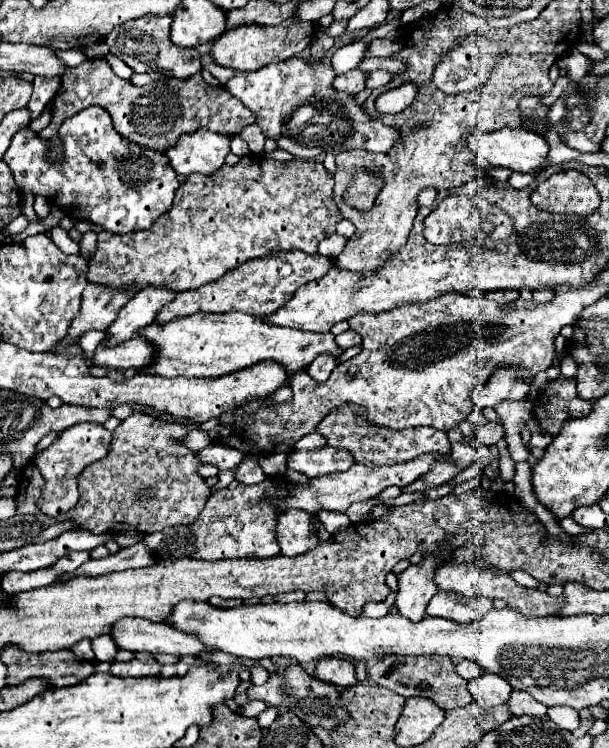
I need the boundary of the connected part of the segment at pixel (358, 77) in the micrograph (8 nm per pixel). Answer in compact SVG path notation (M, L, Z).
M348 70L340 76L336 76L336 82L334 82L334 88L338 92L348 92L348 94L358 94L360 90L366 88L366 78L368 74L362 72L362 70Z

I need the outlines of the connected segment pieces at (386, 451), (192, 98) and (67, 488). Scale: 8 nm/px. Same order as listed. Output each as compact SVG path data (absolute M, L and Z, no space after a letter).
M344 406L344 410L334 410L316 430L328 440L328 446L336 450L348 450L354 456L354 462L364 466L392 466L398 462L408 462L422 454L450 454L450 442L446 438L446 432L438 432L428 426L396 432L372 428L368 426L368 422L364 422L364 414L354 416L350 414L348 406Z
M92 58L82 62L76 68L64 70L62 86L54 98L52 122L46 130L38 134L42 140L46 140L48 162L62 160L62 148L58 138L58 128L62 126L62 122L88 106L104 108L110 114L112 124L120 136L156 152L166 152L168 148L176 146L182 134L190 134L200 128L234 136L234 134L240 134L244 126L254 124L256 120L252 110L242 106L240 100L232 98L222 86L208 86L200 74L194 74L184 82L176 78L168 78L168 80L156 80L142 88L136 88L128 84L128 80L118 78L104 60Z
M84 422L84 424L76 424L76 426L70 426L68 430L60 432L58 438L46 450L42 450L40 454L34 456L34 466L44 476L44 490L42 490L40 498L36 500L36 506L42 514L56 518L76 506L76 502L78 502L78 488L76 488L78 474L80 474L80 470L84 470L86 466L90 466L92 462L96 462L108 454L106 448L108 448L110 438L112 438L112 434L104 426Z

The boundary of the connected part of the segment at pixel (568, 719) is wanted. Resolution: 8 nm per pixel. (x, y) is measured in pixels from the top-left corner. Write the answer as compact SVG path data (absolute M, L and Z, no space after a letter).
M556 706L556 708L548 708L547 716L560 728L564 730L576 730L580 724L580 716L576 710L568 708L568 706Z

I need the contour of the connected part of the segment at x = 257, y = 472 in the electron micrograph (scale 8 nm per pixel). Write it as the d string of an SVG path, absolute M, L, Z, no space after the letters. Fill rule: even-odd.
M246 456L246 458L242 460L242 464L236 468L234 478L236 478L240 484L252 486L252 484L260 484L260 482L266 478L266 474L262 472L262 468L258 466L258 462L256 462L254 458Z

